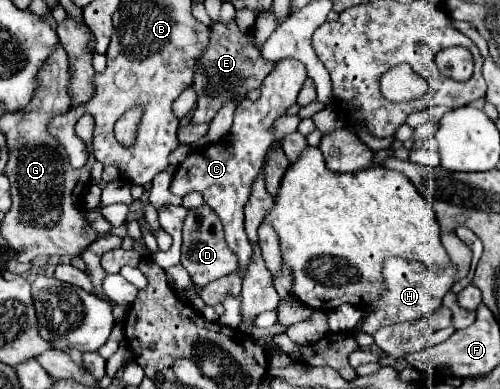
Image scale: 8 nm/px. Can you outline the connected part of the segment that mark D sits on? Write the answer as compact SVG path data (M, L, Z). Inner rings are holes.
M208 204L188 210L188 216L186 216L184 228L182 228L182 260L180 260L180 264L190 272L192 280L198 288L204 288L206 284L238 270L238 258L226 244L222 222Z

